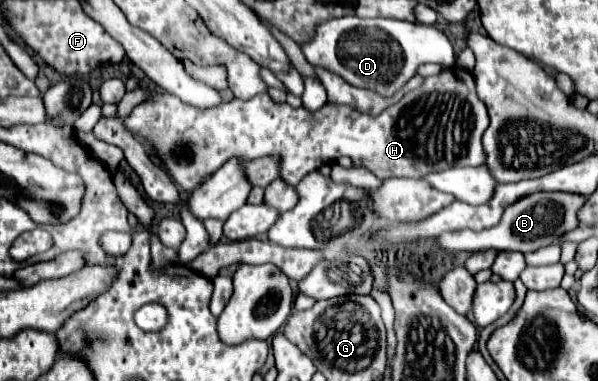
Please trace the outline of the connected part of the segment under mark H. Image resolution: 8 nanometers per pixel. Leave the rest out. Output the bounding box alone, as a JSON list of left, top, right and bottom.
[123,67,489,191]

